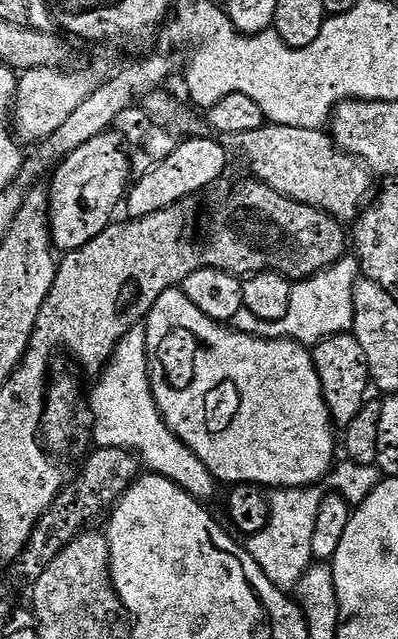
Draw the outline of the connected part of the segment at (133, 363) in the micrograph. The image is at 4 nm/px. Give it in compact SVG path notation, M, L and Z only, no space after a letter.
M143 326L133 327L122 337L107 367L99 372L96 388L90 391L90 439L96 447L126 449L140 456L151 474L166 477L195 499L209 501L216 495L218 480L198 461L196 454L168 428L160 416L152 392L148 362L148 337Z

